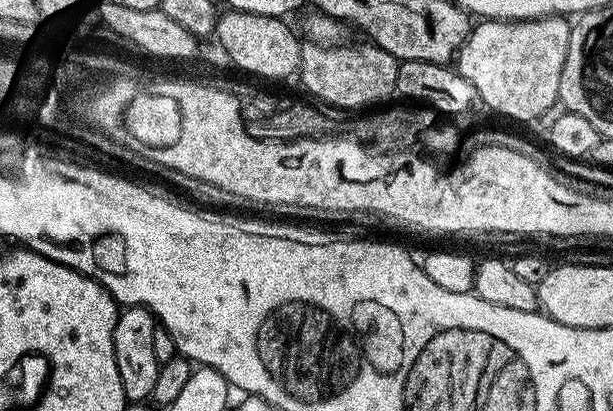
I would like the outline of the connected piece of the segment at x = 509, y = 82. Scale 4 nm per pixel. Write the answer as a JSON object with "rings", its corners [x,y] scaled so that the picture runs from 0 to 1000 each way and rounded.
{"rings":[[[887,39],[878,49],[793,49],[773,56],[765,90],[742,129],[742,170],[781,229],[785,253],[830,292],[876,292],[896,273],[912,243],[912,204],[918,156],[925,151],[925,112],[931,102],[931,58],[920,39]]]}

